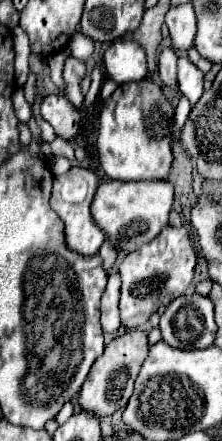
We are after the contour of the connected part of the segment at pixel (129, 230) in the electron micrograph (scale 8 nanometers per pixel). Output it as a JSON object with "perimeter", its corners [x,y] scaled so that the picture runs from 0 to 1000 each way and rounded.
{"perimeter":[[[473,408],[446,417],[410,485],[428,508],[473,526],[482,544],[518,558],[527,571],[581,576],[590,567],[617,567],[626,558],[680,549],[743,512],[779,463],[779,422],[734,408],[680,408],[680,413],[527,413],[527,408]]]}

